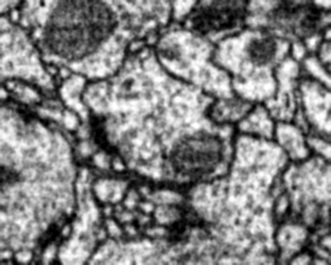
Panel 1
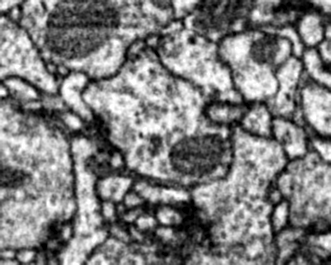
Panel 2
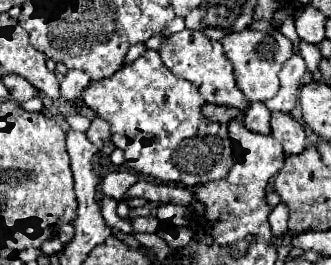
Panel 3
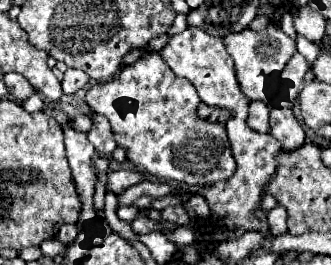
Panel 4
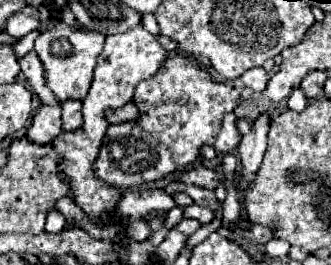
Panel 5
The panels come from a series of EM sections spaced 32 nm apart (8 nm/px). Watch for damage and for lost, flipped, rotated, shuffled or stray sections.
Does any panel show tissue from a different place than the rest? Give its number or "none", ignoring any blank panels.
none

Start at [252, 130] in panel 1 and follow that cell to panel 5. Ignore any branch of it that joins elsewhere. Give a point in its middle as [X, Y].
[71, 111]

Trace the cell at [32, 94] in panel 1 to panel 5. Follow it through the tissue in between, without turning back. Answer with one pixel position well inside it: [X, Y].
[313, 82]

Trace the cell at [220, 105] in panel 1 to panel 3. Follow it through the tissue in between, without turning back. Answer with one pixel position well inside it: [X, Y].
[217, 114]

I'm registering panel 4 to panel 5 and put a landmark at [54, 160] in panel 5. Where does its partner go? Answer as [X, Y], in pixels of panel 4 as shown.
[276, 160]

